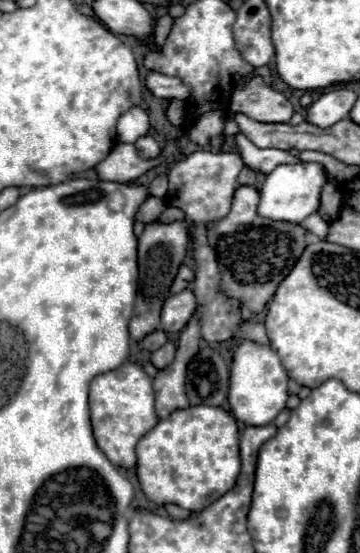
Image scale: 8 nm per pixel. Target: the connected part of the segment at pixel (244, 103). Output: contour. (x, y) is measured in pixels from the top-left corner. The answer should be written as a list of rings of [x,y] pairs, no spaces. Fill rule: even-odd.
[[[251,76],[243,90],[233,92],[231,112],[241,112],[257,122],[289,122],[293,106],[281,92],[265,86],[261,76]]]

